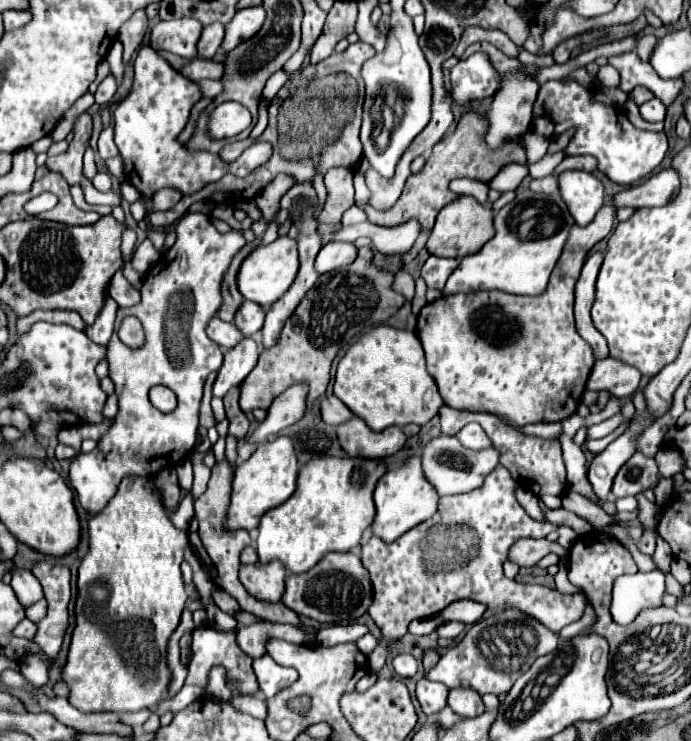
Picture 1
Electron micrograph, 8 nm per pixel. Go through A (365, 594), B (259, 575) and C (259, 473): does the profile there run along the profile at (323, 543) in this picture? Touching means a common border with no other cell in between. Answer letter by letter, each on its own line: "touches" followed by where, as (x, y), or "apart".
A: touches (319, 561)
B: touches (275, 560)
C: touches (280, 503)

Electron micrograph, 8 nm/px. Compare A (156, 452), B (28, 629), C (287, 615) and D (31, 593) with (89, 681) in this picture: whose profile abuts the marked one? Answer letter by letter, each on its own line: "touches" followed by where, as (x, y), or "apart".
A: touches (117, 488)
B: apart
C: touches (188, 538)
D: apart

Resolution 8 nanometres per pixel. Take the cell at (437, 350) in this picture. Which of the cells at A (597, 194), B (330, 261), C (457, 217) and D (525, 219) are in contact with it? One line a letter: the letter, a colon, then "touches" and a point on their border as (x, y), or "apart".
A: touches (591, 220)
B: apart
C: apart
D: touches (516, 293)

